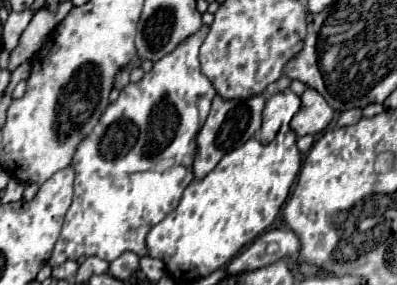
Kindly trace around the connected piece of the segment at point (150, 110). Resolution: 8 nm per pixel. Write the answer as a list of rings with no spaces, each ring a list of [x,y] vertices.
[[[203,25],[197,33],[181,41],[169,55],[159,59],[141,81],[125,85],[119,91],[119,99],[109,103],[93,131],[77,145],[71,161],[71,167],[75,169],[73,203],[65,215],[63,231],[49,259],[51,267],[61,265],[67,259],[89,255],[97,255],[105,261],[113,261],[125,251],[133,251],[139,257],[147,255],[145,235],[153,225],[177,209],[185,187],[193,181],[193,157],[197,151],[195,137],[207,119],[213,97],[217,95],[213,83],[199,67],[199,47],[207,33],[209,27]]]

